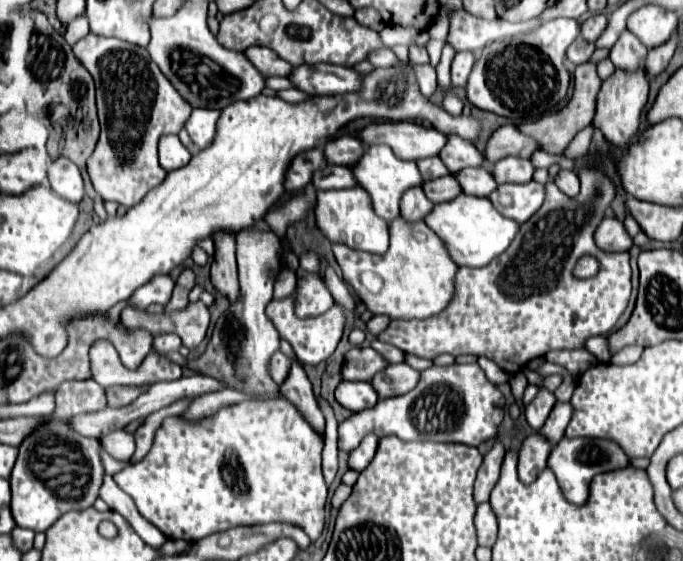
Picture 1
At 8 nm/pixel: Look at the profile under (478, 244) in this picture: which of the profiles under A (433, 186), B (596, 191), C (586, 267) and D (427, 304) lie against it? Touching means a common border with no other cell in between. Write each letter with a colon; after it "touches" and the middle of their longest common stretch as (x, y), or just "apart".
A: touches (450, 200)
B: touches (494, 258)
C: apart
D: touches (443, 243)

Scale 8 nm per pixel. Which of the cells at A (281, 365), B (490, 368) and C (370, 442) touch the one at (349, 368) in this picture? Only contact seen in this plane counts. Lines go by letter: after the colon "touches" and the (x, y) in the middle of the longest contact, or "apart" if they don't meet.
A: apart
B: apart
C: apart

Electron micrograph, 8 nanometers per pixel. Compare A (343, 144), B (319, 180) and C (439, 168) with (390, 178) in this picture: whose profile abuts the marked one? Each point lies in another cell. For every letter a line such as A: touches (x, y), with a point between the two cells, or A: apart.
A: touches (361, 157)
B: touches (354, 175)
C: touches (419, 170)

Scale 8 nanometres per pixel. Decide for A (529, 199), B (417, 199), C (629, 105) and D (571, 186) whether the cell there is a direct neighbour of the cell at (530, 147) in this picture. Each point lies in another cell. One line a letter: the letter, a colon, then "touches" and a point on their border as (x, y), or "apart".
A: apart
B: apart
C: apart
D: apart

